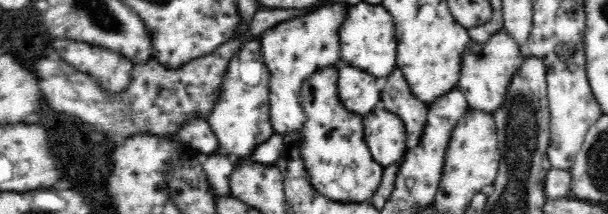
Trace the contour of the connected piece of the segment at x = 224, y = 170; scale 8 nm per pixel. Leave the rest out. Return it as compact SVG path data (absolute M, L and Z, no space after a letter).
M207 154L201 159L202 170L206 172L213 198L231 197L230 180L235 167L230 156L226 154Z

